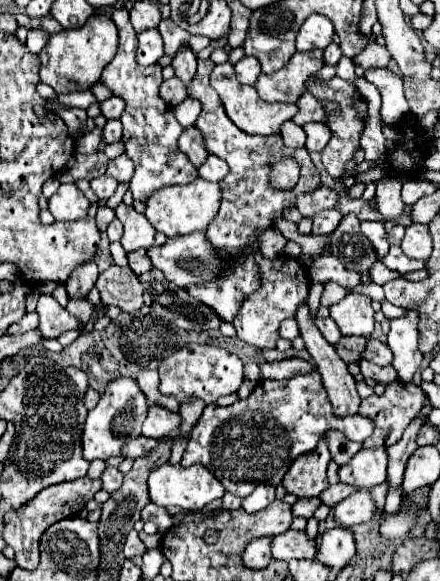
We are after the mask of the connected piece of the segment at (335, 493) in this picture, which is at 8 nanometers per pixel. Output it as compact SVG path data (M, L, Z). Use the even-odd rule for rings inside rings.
M336 483L336 485L330 485L328 489L324 489L324 493L320 495L320 499L322 499L322 503L326 503L326 505L336 505L340 499L344 499L344 497L348 497L348 495L352 495L352 493L358 493L360 489L356 489L354 485L348 485L348 483Z

